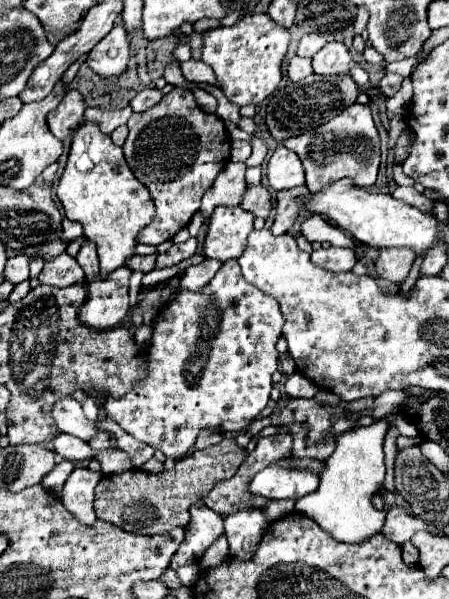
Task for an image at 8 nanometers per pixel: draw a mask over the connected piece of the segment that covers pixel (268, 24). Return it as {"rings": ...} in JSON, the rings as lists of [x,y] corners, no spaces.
{"rings":[[[244,16],[232,26],[220,26],[204,32],[202,40],[202,60],[216,72],[220,88],[226,94],[226,98],[230,98],[230,102],[238,106],[260,104],[280,84],[280,66],[288,50],[290,32],[274,20],[270,20],[270,16]]]}

